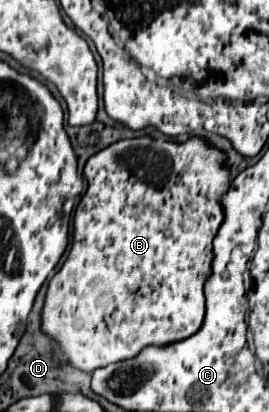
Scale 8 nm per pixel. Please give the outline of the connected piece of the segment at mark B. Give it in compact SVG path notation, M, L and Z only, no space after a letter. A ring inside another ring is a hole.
M194 137L186 143L174 143L168 139L124 139L110 147L106 147L102 153L94 155L86 167L84 175L88 179L88 189L84 197L80 199L74 215L74 245L68 253L68 259L64 261L62 269L50 279L48 283L48 295L42 311L42 329L48 333L54 341L60 343L62 351L66 353L70 365L82 371L94 371L100 365L110 365L112 361L124 361L136 357L144 347L148 345L168 345L174 341L182 341L190 335L194 335L204 319L204 281L210 275L210 263L212 263L212 241L218 233L218 227L224 219L222 207L218 199L228 191L230 179L226 179L226 167L222 167L222 159L226 155L218 153L218 149L208 147L202 139Z

